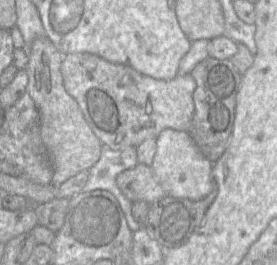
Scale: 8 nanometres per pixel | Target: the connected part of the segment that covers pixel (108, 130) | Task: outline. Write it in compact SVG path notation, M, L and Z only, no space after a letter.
M91 53L63 55L61 73L64 87L81 108L93 133L103 145L114 151L126 146L137 147L143 141L159 136L166 128L188 131L194 115L193 93L196 81L191 74L178 74L171 80L158 80L139 73L130 66L111 63Z

